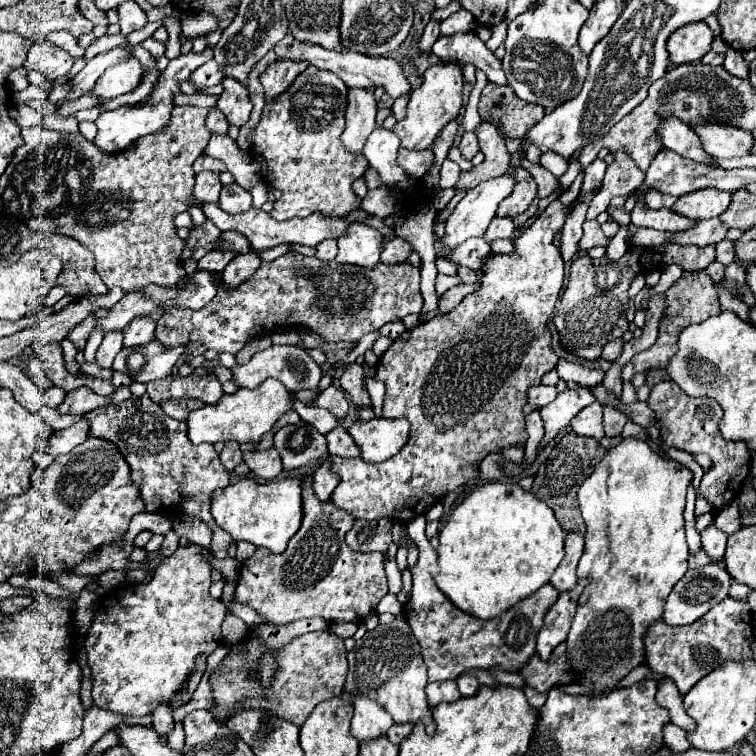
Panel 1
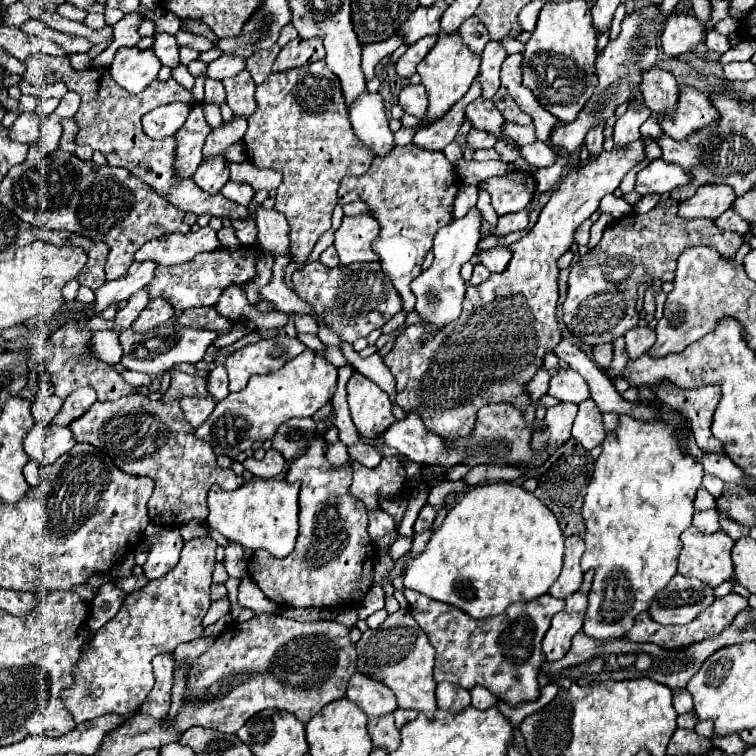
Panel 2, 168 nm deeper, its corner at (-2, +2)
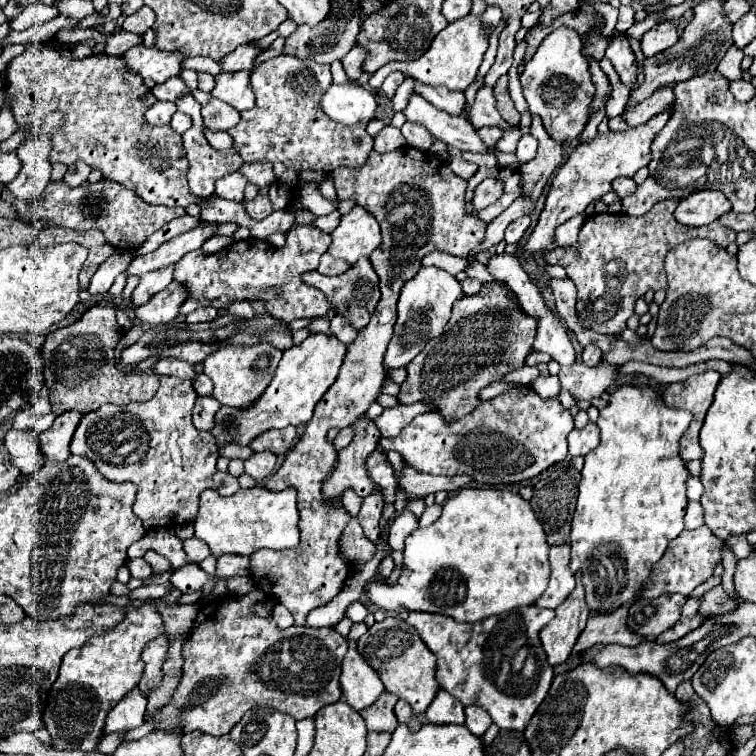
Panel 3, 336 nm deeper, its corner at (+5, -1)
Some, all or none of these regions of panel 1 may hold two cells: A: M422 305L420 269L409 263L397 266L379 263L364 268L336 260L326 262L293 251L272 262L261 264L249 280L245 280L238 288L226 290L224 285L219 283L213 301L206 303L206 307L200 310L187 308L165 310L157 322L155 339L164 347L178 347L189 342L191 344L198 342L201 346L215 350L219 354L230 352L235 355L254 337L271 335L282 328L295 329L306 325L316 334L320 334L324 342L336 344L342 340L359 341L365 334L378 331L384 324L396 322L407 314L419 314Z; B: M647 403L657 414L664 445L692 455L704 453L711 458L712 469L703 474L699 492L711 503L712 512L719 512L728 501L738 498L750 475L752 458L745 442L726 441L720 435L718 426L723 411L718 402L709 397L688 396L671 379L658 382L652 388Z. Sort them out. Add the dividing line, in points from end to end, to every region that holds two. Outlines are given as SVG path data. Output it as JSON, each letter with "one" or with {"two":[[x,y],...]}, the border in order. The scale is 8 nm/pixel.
{"A":"one","B":"one"}

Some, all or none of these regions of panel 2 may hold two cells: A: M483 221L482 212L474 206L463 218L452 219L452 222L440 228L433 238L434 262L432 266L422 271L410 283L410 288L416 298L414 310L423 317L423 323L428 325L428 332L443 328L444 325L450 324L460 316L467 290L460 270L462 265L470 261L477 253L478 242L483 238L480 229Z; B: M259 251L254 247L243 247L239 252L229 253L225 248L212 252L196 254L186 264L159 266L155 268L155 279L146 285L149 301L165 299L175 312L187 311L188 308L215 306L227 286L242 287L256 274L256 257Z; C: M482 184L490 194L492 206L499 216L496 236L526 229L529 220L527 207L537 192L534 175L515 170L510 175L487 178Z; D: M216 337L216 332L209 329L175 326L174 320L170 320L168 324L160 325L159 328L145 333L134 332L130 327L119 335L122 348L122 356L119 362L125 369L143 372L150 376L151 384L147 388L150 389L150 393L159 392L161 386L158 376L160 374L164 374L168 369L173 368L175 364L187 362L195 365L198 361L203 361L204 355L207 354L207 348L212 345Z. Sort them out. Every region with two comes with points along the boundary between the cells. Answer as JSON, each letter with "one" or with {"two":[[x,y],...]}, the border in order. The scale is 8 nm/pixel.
{"A":"one","B":"one","C":{"two":[[526,209],[513,211],[499,217]]},"D":"one"}

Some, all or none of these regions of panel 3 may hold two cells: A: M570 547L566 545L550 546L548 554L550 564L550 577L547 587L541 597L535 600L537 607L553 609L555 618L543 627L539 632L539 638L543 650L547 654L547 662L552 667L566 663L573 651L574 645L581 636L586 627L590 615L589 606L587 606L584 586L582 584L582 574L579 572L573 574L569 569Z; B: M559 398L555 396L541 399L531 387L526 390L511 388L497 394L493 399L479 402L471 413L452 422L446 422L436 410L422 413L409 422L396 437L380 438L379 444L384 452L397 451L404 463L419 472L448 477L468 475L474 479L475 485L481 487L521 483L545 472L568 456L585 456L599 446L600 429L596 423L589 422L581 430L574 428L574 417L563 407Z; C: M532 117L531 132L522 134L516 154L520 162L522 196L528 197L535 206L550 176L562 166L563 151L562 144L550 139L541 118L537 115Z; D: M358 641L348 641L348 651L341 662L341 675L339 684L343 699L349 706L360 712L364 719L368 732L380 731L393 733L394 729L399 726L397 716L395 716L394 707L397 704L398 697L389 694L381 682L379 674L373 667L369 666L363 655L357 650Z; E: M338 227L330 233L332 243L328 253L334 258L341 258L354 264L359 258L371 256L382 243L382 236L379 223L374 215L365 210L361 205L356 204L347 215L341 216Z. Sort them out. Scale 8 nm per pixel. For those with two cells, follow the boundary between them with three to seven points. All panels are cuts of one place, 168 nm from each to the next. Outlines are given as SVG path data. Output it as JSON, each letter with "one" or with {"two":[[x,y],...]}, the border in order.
{"A":{"two":[[574,574],[575,586],[553,609]]},"B":{"two":[[574,428],[566,437],[568,455]]},"C":{"two":[[530,133],[537,141],[536,152],[527,162],[520,164]]},"D":{"two":[[384,689],[371,705],[366,706],[360,712]]},"E":"one"}

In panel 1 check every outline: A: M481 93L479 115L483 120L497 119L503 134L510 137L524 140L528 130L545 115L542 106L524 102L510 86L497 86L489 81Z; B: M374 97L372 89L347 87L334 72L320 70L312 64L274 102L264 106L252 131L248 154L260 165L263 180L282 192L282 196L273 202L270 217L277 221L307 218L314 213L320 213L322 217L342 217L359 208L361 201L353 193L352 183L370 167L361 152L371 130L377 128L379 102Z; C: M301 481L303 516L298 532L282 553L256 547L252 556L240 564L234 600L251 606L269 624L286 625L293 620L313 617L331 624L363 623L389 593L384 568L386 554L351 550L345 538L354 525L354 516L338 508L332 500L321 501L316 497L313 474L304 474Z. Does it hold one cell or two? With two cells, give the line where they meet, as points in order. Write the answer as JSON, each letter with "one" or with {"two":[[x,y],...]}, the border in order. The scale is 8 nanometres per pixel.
{"A":"one","B":{"two":[[348,87],[344,110],[344,129],[340,140],[341,144],[349,151],[360,153]]},"C":"one"}

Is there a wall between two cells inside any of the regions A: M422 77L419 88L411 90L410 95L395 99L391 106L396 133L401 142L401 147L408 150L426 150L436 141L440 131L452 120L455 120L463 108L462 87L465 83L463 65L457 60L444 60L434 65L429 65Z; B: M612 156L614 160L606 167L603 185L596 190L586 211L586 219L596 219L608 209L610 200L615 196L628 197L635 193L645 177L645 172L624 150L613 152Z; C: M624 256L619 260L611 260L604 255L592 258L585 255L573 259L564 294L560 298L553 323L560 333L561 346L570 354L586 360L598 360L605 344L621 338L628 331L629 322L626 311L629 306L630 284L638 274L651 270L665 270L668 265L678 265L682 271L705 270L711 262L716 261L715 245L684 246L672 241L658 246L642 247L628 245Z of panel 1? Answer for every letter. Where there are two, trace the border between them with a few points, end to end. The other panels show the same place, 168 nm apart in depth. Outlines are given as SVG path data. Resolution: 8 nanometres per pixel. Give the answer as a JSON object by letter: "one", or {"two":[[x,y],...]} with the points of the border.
{"A":{"two":[[409,95],[405,116],[399,121],[394,122]]},"B":"one","C":"one"}

